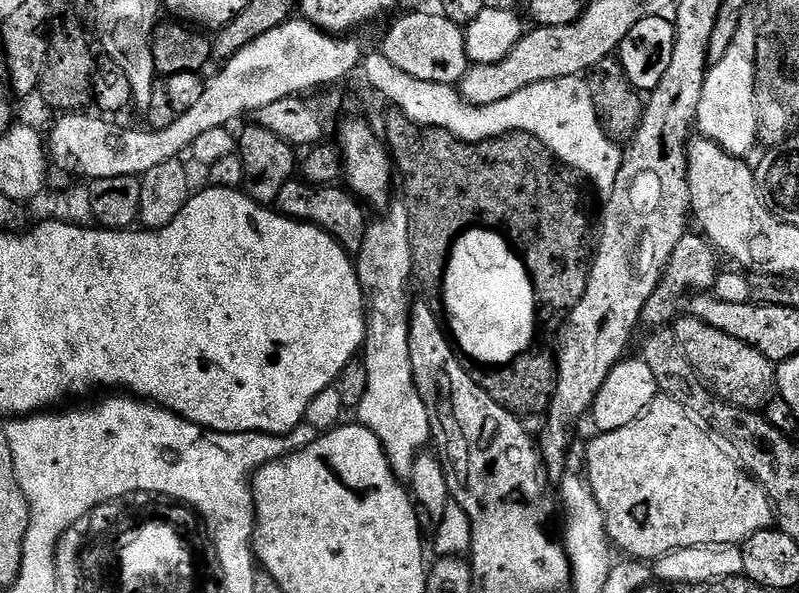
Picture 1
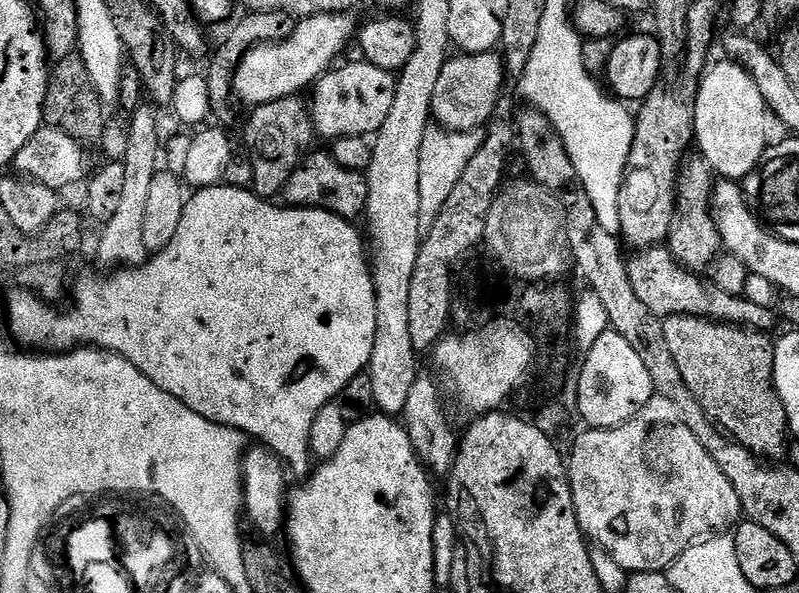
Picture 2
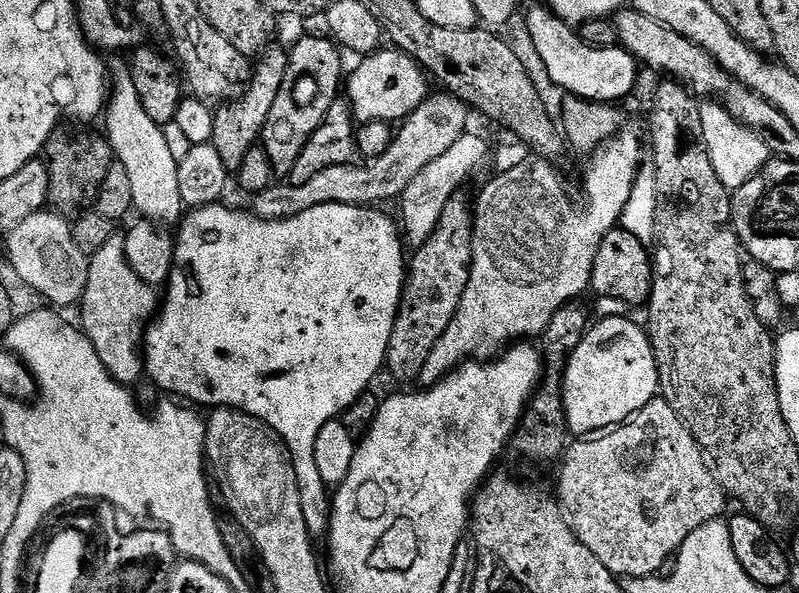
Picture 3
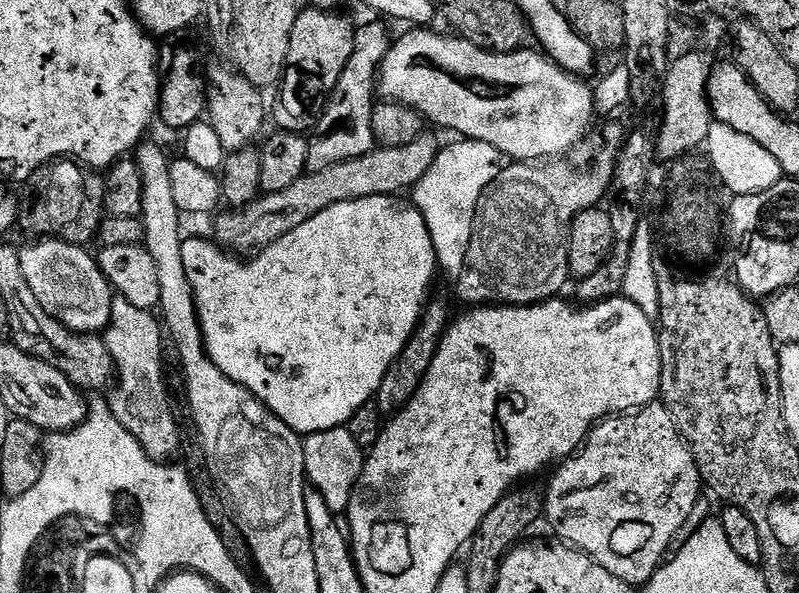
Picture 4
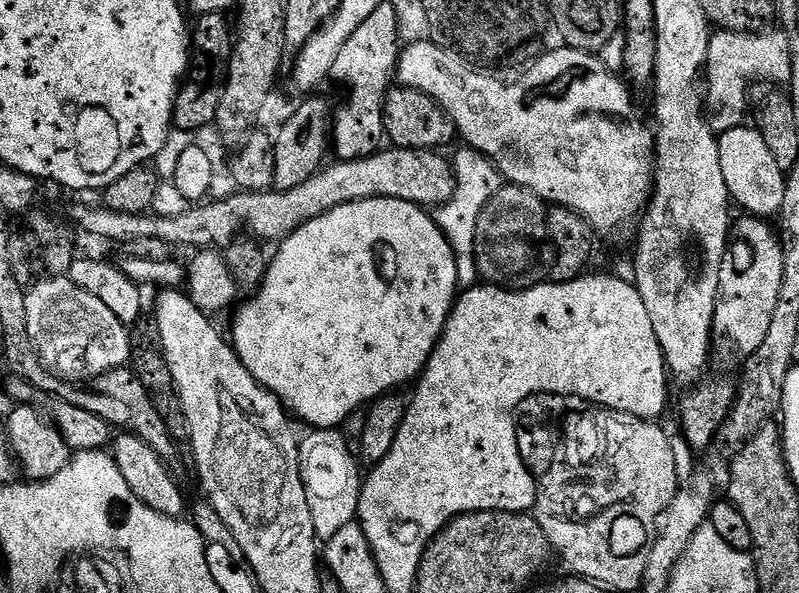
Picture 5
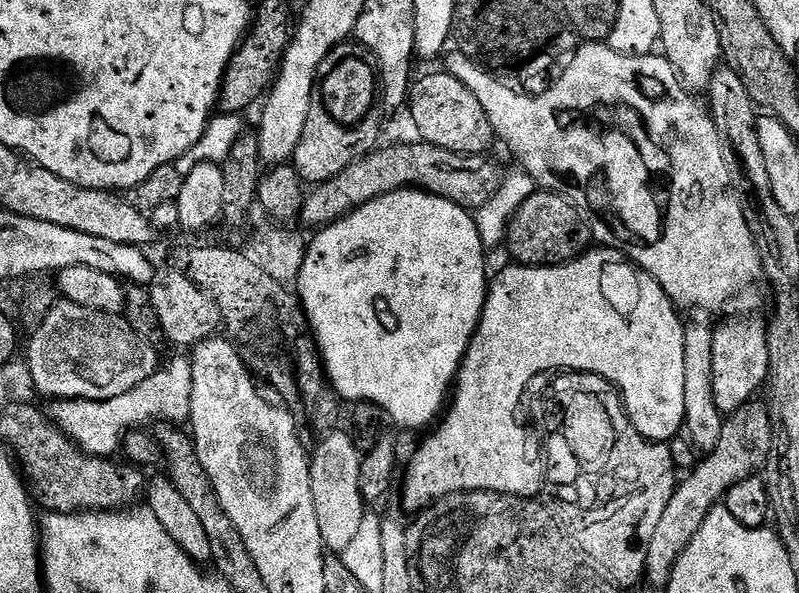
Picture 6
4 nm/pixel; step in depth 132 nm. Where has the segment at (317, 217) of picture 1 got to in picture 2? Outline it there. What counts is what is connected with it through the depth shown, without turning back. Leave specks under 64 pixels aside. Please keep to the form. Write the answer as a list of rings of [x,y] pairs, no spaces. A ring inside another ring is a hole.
[[[327,151],[305,156],[304,161],[290,174],[282,193],[285,205],[293,208],[321,208],[341,216],[343,220],[359,221],[368,211],[368,177],[365,173],[346,170]]]

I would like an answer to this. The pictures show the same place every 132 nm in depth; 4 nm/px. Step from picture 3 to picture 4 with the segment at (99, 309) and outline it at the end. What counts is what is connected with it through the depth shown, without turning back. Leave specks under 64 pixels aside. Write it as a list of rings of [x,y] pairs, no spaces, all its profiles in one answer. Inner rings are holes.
[[[116,298],[112,302],[110,322],[102,335],[116,367],[116,381],[110,395],[114,418],[118,418],[118,422],[122,422],[122,426],[134,434],[134,438],[138,438],[152,460],[169,461],[170,457],[181,451],[182,435],[176,425],[176,416],[172,413],[168,384],[164,381],[166,336],[161,321],[152,312],[130,306],[130,302]]]

